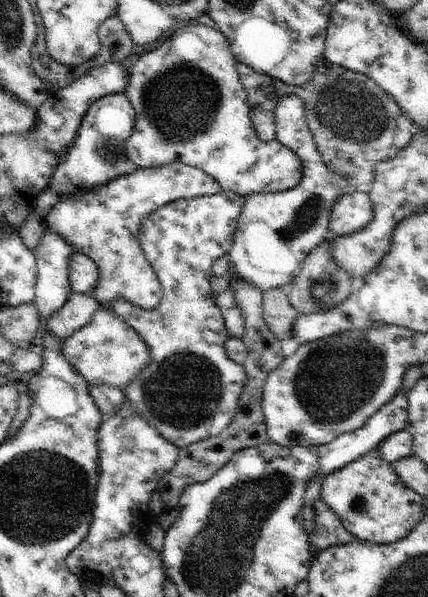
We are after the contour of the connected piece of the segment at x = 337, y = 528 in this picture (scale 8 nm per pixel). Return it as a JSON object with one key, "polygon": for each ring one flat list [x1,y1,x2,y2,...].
{"polygon":[[316,499,312,503,312,509,314,509,316,527,308,535,310,535,309,542,315,545,317,551,354,541,356,537,342,525,340,519,334,515,334,511,322,499]]}

